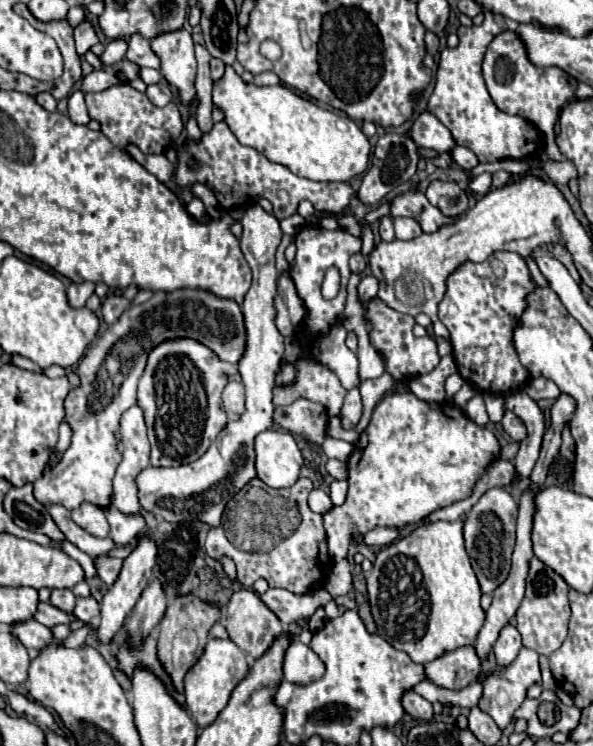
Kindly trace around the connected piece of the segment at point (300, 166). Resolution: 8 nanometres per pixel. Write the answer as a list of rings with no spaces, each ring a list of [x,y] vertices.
[[[226,66],[224,76],[214,82],[212,102],[224,112],[224,122],[240,144],[256,148],[270,162],[286,166],[296,176],[316,182],[350,182],[352,176],[368,170],[372,148],[360,128],[348,116],[322,108],[312,100],[298,96],[284,84],[248,84],[232,66]]]

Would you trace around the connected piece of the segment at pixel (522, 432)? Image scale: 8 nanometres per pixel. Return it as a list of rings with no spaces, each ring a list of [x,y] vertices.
[[[506,410],[504,414],[504,420],[502,420],[502,426],[504,430],[508,432],[508,436],[514,440],[514,442],[520,442],[526,438],[526,428],[524,428],[524,422],[510,410]]]

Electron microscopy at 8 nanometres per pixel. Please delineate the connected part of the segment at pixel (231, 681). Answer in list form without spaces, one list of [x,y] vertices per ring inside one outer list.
[[[208,638],[208,644],[204,648],[202,658],[188,670],[186,680],[184,680],[184,696],[186,696],[186,708],[190,716],[196,720],[198,728],[210,726],[216,716],[224,710],[228,704],[228,698],[236,684],[246,676],[248,672],[248,660],[246,654],[230,640],[218,640],[218,638]]]

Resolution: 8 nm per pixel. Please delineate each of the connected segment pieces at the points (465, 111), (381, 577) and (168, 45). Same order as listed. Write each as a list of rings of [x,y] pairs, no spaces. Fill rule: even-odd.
[[[484,12],[484,22],[480,26],[460,26],[458,38],[460,44],[456,48],[446,48],[440,52],[438,62],[438,82],[434,84],[434,90],[426,102],[426,110],[434,114],[446,128],[450,128],[456,144],[470,148],[480,162],[494,162],[504,158],[524,160],[528,156],[534,156],[542,150],[542,134],[534,124],[520,116],[510,116],[492,102],[480,64],[484,58],[484,52],[492,38],[508,28],[508,20],[494,12]]]
[[[462,520],[456,522],[432,522],[418,526],[406,538],[382,548],[376,554],[372,572],[368,576],[368,596],[372,616],[378,628],[378,634],[388,640],[394,648],[408,652],[412,660],[420,664],[428,664],[442,656],[444,652],[456,650],[464,644],[474,644],[482,624],[484,624],[484,610],[480,608],[480,586],[476,574],[472,570],[470,558],[464,550],[462,538]]]
[[[180,28],[174,32],[164,32],[150,40],[152,50],[160,56],[160,72],[170,86],[176,86],[180,98],[186,106],[196,100],[194,78],[196,78],[196,58],[194,40],[188,30]]]

